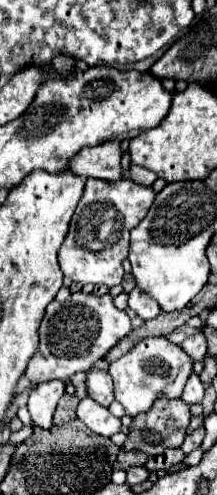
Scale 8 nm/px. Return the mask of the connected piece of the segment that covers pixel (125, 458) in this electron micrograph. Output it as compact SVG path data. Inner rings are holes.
M121 450L121 454L117 456L113 468L115 470L129 470L131 466L145 466L147 460L149 458L145 454L141 454L141 452L125 452L125 450Z

